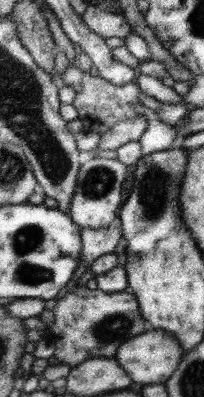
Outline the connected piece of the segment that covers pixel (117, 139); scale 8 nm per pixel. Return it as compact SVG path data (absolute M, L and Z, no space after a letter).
M136 116L114 125L111 130L101 134L98 146L87 152L88 158L98 157L101 150L112 151L112 149L115 150L125 143L138 141L142 133L146 131L146 125L148 125L146 119L147 116Z

